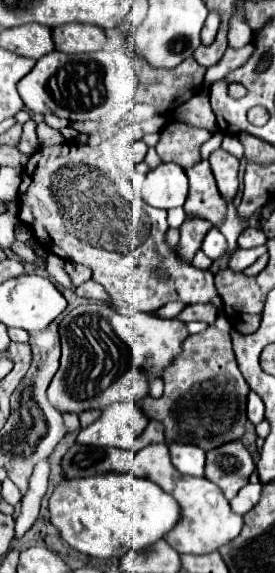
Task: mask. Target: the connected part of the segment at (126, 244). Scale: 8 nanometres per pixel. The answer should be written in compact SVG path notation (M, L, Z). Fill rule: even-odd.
M74 142L42 146L30 156L22 172L18 218L30 228L42 228L48 238L56 242L56 246L46 244L48 252L88 266L94 282L106 288L120 312L124 312L124 308L156 312L174 300L184 304L210 302L216 296L214 274L180 258L168 262L156 248L154 236L166 236L168 222L166 210L152 208L142 198L142 182L148 170L142 162L124 164L122 160L108 160L104 168L104 142L96 148ZM32 158L36 158L36 162L32 162ZM118 250L130 252L124 254ZM156 264L168 268L168 282L156 282L150 276L150 268Z

